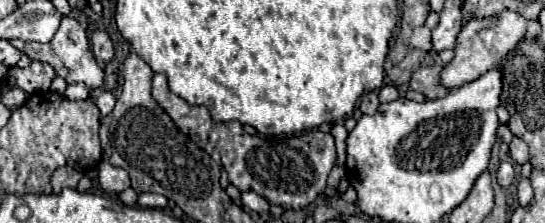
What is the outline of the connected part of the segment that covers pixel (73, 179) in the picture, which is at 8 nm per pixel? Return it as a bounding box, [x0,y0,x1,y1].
[51,167,81,195]

